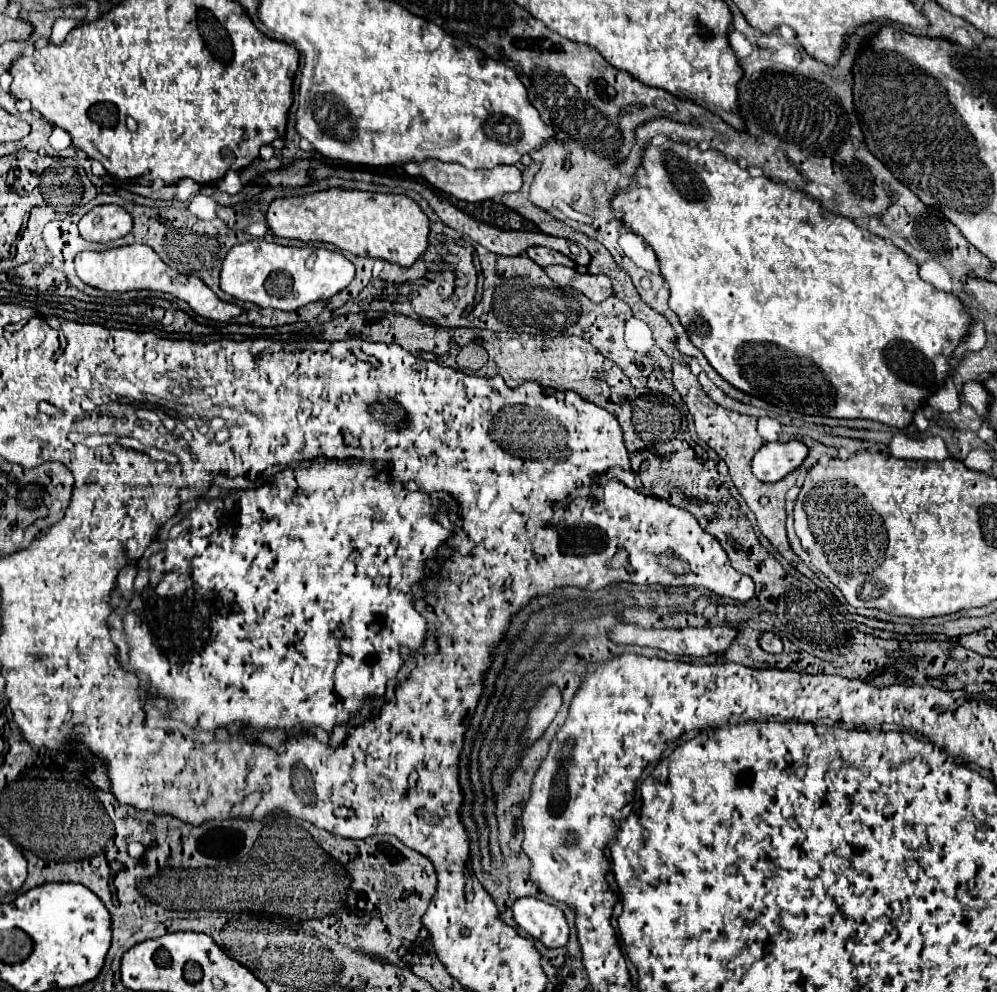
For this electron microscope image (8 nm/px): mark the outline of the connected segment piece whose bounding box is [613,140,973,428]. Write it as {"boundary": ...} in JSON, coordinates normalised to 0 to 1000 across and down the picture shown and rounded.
{"boundary":[[[669,141],[665,147],[651,145],[645,153],[645,169],[649,177],[637,177],[637,188],[619,194],[615,200],[615,212],[623,212],[627,216],[625,224],[659,254],[663,278],[669,282],[673,292],[671,310],[681,319],[691,343],[733,389],[791,415],[831,421],[872,421],[896,431],[908,431],[916,425],[918,413],[924,411],[928,403],[938,397],[954,379],[956,371],[952,361],[964,343],[970,341],[976,321],[966,313],[966,306],[960,298],[926,284],[922,280],[920,266],[906,252],[890,246],[886,240],[860,228],[848,218],[834,216],[831,212],[823,210],[819,202],[813,202],[783,183],[775,183],[767,177],[751,177],[751,173],[745,171],[737,161],[721,155],[719,151],[705,153],[699,147],[693,149],[675,141]]]}

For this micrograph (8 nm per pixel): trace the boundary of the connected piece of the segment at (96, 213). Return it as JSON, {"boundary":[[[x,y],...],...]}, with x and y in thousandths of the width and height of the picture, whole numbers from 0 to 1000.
{"boundary":[[[95,208],[79,222],[79,236],[91,244],[111,244],[129,236],[131,216],[121,208]]]}

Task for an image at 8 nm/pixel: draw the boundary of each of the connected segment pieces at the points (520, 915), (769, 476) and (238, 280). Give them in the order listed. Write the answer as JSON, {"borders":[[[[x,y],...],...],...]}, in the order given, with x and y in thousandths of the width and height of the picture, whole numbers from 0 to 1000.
{"borders":[[[[519,905],[513,913],[515,925],[533,946],[549,956],[563,956],[571,948],[571,933],[563,915],[539,905]]],[[[769,446],[755,462],[755,478],[763,486],[781,486],[795,474],[799,474],[809,462],[809,450],[805,446]]],[[[252,242],[230,252],[224,262],[220,288],[226,296],[244,304],[254,304],[262,310],[298,313],[310,304],[330,302],[346,288],[350,288],[354,278],[356,268],[340,254],[330,254],[326,250],[294,250],[266,242]]]]}

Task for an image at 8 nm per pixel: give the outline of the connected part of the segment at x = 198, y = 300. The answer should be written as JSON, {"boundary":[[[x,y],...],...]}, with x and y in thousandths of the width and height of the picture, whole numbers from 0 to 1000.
{"boundary":[[[129,246],[111,250],[105,254],[81,254],[75,260],[75,272],[77,278],[93,290],[99,290],[103,294],[129,294],[129,292],[157,292],[165,296],[174,296],[178,302],[188,304],[200,319],[210,321],[214,325],[228,325],[232,321],[238,321],[244,313],[238,306],[224,304],[216,298],[214,292],[210,292],[200,280],[196,278],[184,278],[176,272],[172,272],[163,262],[145,246]]]}

